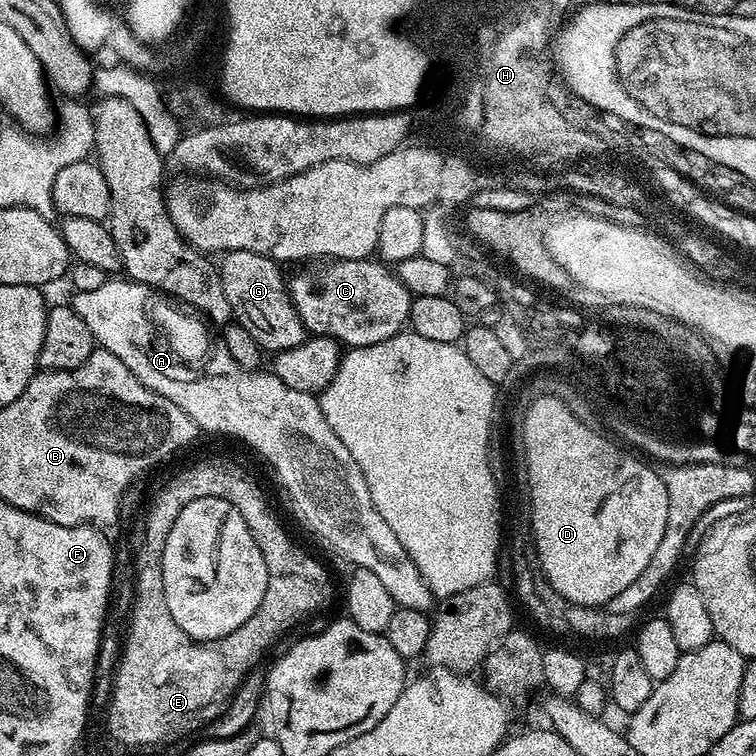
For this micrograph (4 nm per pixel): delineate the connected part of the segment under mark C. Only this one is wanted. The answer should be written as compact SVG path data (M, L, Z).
M336 260L319 272L308 268L287 281L286 287L305 329L313 336L329 336L349 349L374 346L405 331L412 293L402 286L389 265L367 260Z

